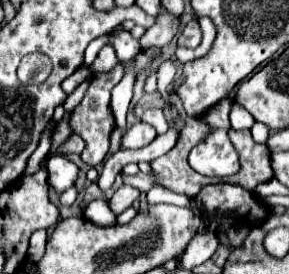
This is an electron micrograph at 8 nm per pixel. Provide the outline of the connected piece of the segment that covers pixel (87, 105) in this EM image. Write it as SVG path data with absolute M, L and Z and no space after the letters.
M118 65L114 71L110 73L98 73L94 75L94 79L90 81L90 87L82 99L82 103L74 109L72 113L72 131L78 133L84 141L86 141L86 149L82 151L82 161L88 165L98 165L104 161L106 153L108 153L108 145L110 145L110 133L114 127L114 115L110 111L110 91L112 87L122 79L124 69L122 65Z

